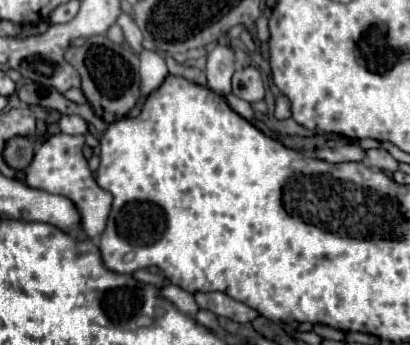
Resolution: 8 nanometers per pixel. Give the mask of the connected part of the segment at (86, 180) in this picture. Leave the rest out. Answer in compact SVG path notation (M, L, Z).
M63 132L51 136L35 152L33 162L27 168L25 184L31 186L31 188L39 188L39 190L45 190L45 192L51 192L51 194L61 194L61 196L67 196L69 200L73 200L75 206L81 212L83 232L89 238L93 238L93 236L101 236L105 226L107 226L113 196L97 186L97 182L93 178L93 172L89 170L87 160L81 152L83 144L85 144L85 136L69 136L69 134L63 134Z

